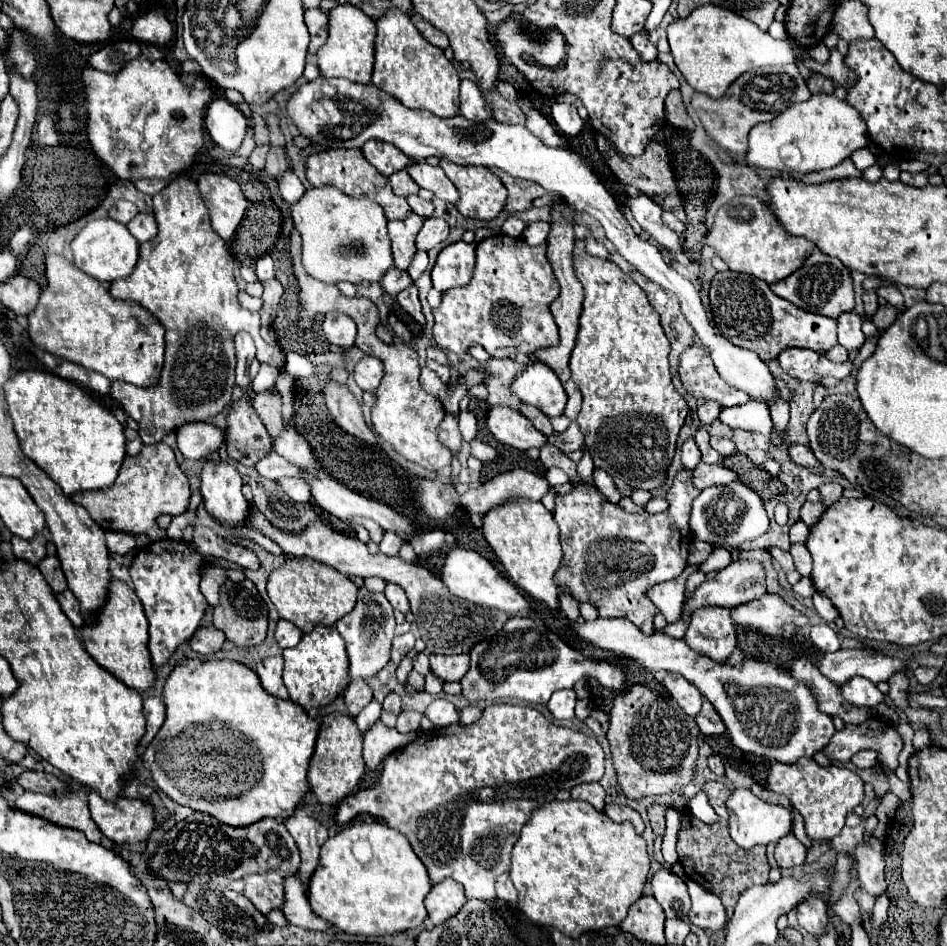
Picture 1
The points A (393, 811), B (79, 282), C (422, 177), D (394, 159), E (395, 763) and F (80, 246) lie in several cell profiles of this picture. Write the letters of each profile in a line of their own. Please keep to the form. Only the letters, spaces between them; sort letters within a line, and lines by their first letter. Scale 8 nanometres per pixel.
A E
B
C
D
F

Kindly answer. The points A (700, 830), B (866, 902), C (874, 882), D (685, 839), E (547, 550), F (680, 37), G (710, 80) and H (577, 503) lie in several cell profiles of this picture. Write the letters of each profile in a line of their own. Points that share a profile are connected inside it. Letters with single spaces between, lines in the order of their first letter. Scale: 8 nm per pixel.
A D
B
C
E
F G
H

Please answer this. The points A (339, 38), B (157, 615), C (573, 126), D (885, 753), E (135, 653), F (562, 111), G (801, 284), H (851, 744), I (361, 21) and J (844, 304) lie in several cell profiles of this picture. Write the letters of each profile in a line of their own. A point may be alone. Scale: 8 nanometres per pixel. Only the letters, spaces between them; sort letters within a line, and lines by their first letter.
A I
B
C F
D H
E
G J

